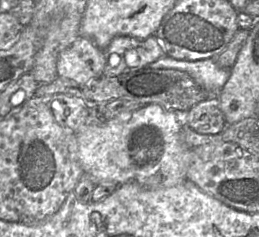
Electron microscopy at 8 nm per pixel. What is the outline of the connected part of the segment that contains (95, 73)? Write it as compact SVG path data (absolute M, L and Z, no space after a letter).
M79 36L71 46L59 54L57 74L79 84L86 84L101 78L105 65L104 52L90 39Z

